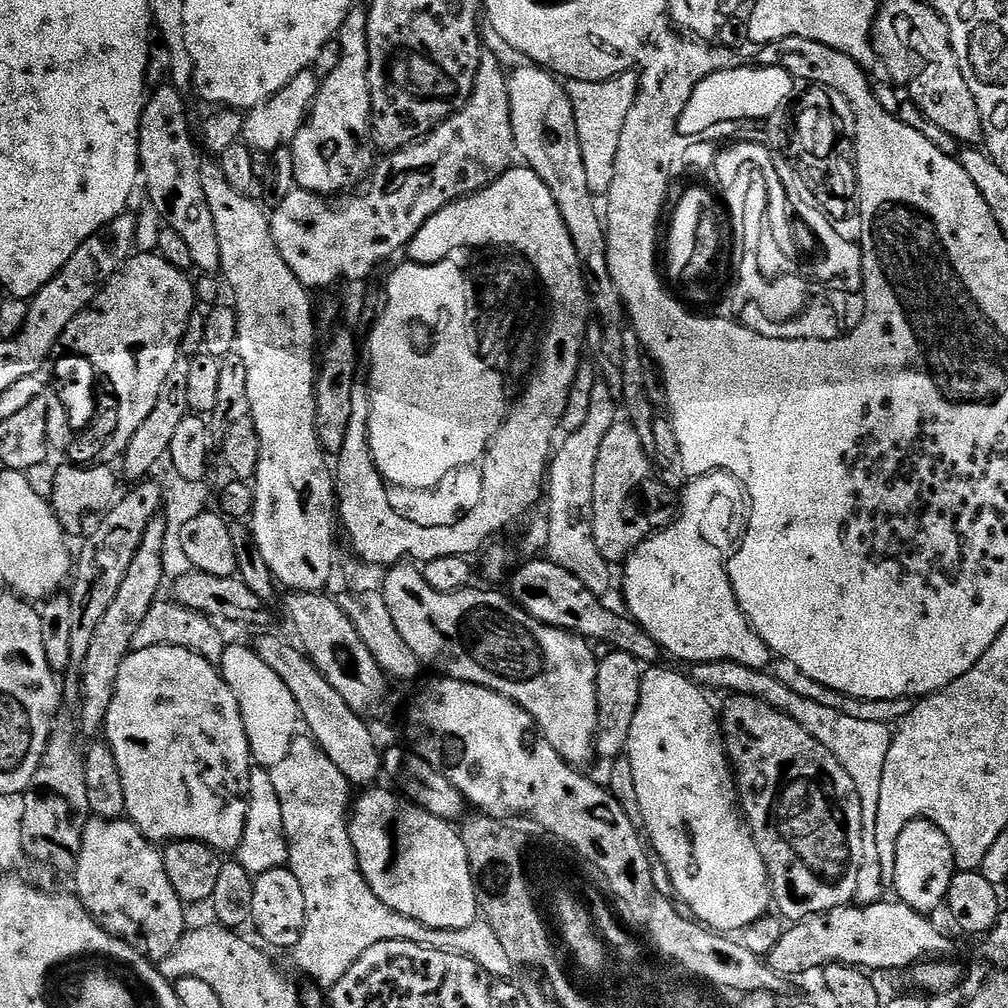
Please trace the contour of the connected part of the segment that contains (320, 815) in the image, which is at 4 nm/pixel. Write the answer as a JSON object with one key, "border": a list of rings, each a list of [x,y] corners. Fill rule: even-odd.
{"border":[[[297,735],[286,758],[270,773],[288,839],[286,864],[294,878],[298,878],[298,886],[302,886],[302,898],[306,898],[304,933],[294,949],[297,962],[314,979],[327,982],[331,976],[342,978],[342,974],[378,942],[423,941],[425,926],[379,900],[360,872],[348,829],[350,783],[311,735]]]}

